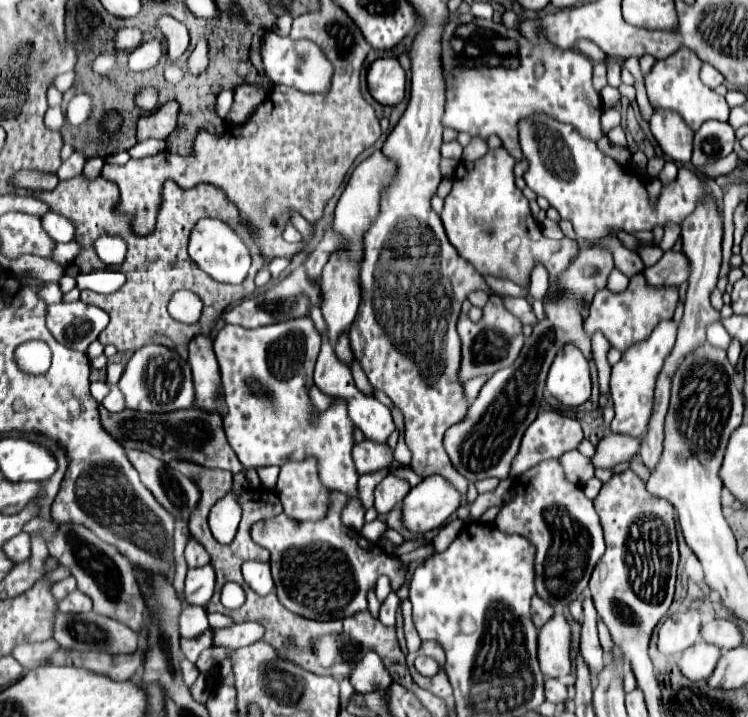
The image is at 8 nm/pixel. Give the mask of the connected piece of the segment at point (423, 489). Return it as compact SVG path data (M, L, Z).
M428 476L402 502L402 526L414 534L440 528L460 506L460 492L442 476Z

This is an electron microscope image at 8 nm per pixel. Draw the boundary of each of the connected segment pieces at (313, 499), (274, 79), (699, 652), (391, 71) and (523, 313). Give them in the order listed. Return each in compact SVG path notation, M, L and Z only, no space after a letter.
M312 458L282 464L276 490L284 504L284 514L298 522L322 520L328 512L332 490L320 484L316 460Z
M268 32L268 36L262 42L260 54L262 54L264 72L272 84L292 86L302 92L326 92L330 86L332 64L322 54L322 50L310 40L290 40L290 38L282 38L274 32Z
M696 642L680 656L678 668L682 676L686 676L692 682L698 682L698 680L706 680L712 674L718 658L720 658L720 650L716 646L710 646L706 642Z
M378 58L366 74L370 96L382 106L396 106L406 92L406 72L396 58Z
M502 296L502 298L504 298L504 304L508 306L508 310L516 312L518 318L522 318L522 320L536 320L532 306L524 298L512 298L512 296Z

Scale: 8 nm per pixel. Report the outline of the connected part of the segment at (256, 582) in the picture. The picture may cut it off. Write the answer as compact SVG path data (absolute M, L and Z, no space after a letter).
M248 560L241 571L246 584L258 594L268 594L275 587L269 563Z

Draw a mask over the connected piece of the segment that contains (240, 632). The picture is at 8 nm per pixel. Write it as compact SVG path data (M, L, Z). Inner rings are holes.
M240 622L230 628L214 630L214 644L220 646L232 646L232 648L242 648L246 644L252 644L264 636L264 626L258 622Z

